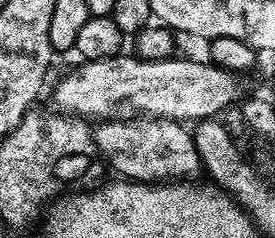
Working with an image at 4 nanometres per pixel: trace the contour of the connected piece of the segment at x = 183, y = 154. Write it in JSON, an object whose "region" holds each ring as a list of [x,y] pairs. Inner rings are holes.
{"region":[[[132,115],[126,119],[103,119],[94,126],[95,148],[120,178],[144,183],[175,183],[200,172],[201,162],[192,130],[182,121],[164,117]]]}

